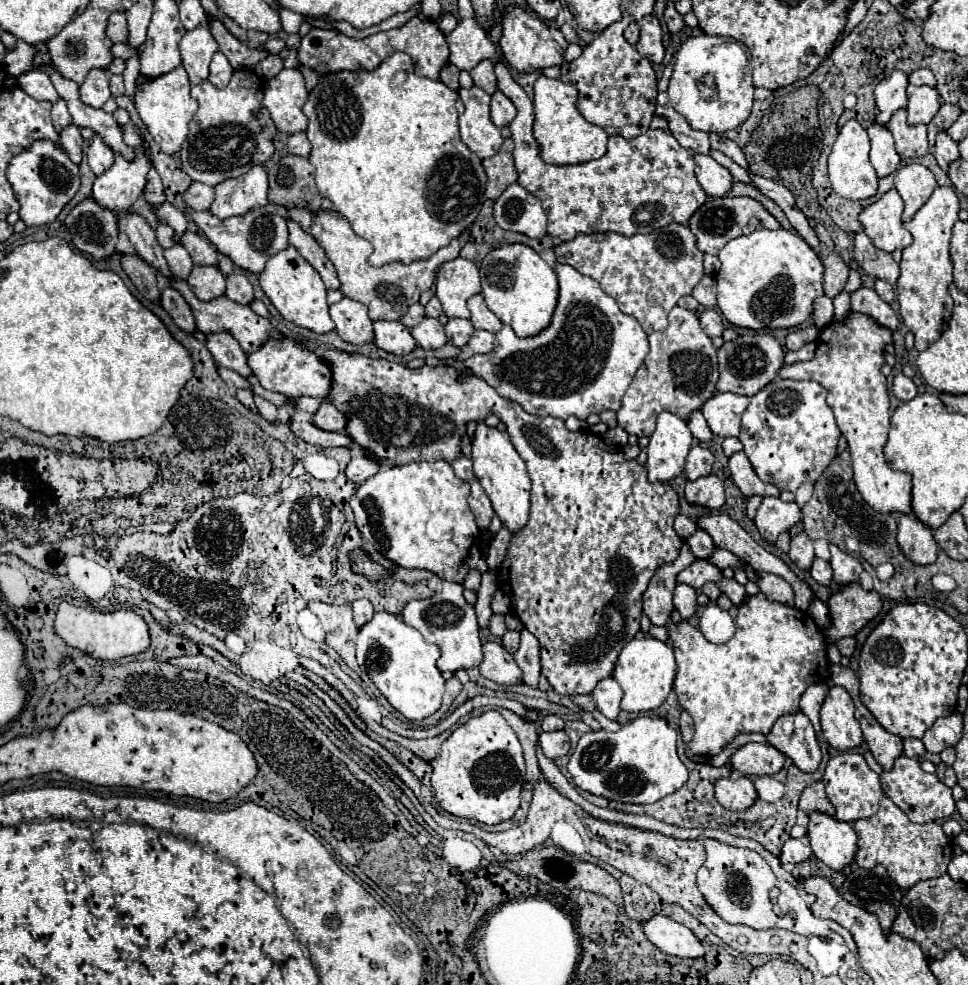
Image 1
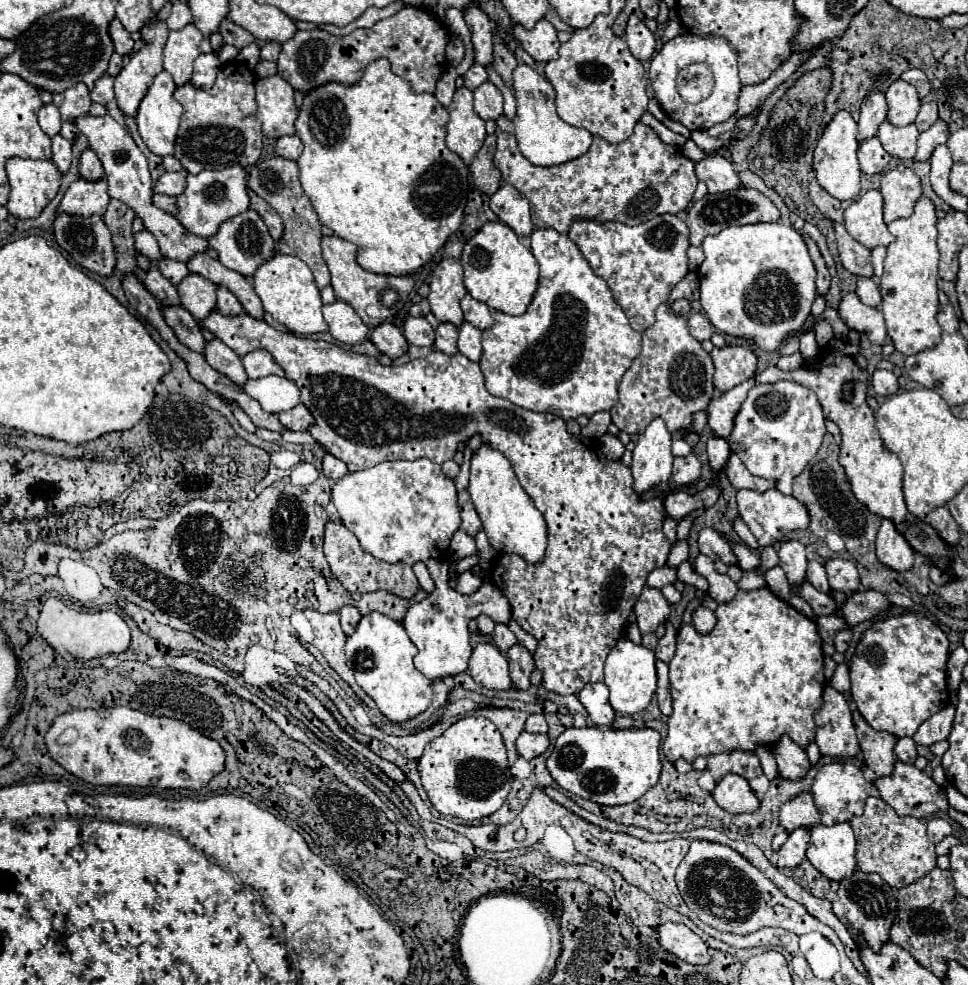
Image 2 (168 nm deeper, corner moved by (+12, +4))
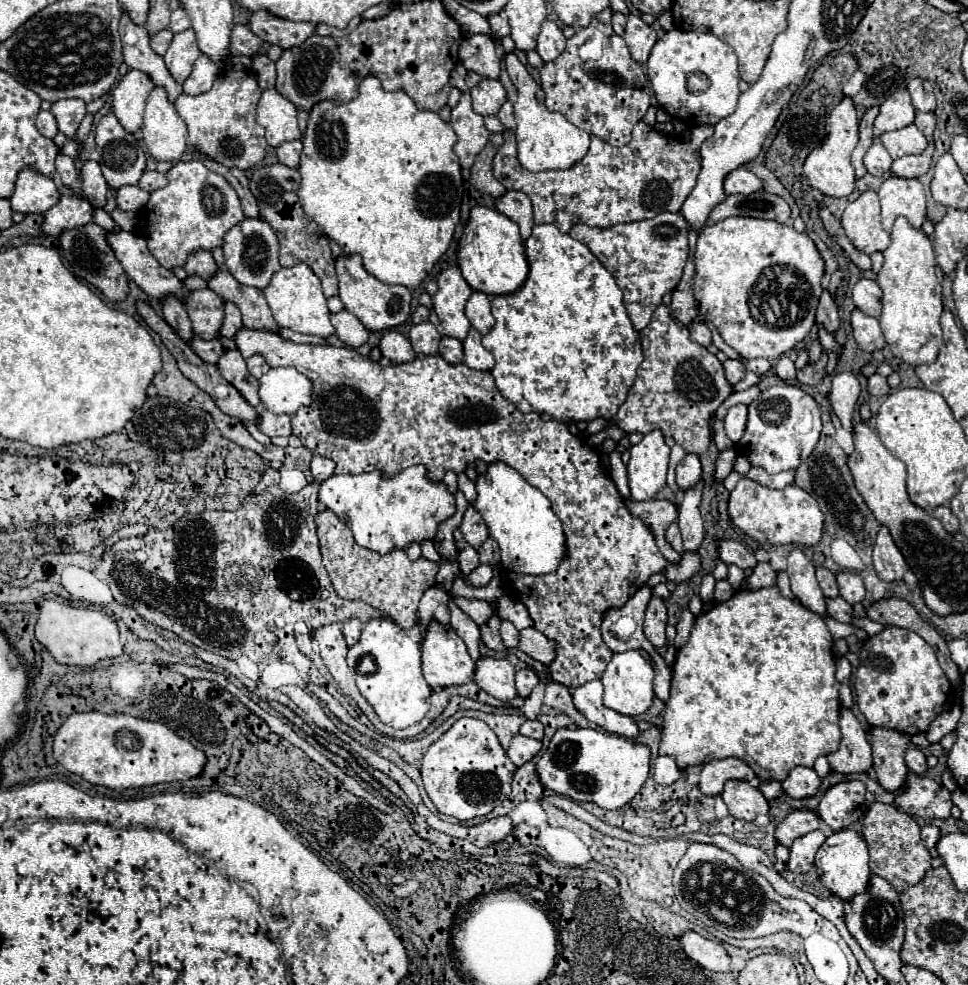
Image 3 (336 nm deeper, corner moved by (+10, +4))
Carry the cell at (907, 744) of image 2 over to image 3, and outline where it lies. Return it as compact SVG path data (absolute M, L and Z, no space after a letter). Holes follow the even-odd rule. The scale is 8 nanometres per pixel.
M910 748L910 750L906 752L906 766L908 766L912 772L916 772L916 774L924 774L928 766L926 766L926 756L922 754L922 750Z

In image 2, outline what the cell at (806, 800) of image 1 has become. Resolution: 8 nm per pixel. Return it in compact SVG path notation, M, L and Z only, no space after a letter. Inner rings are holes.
M810 792L798 794L794 800L786 802L780 808L780 826L786 832L794 832L796 828L812 828L820 824L820 814L814 806L814 798Z

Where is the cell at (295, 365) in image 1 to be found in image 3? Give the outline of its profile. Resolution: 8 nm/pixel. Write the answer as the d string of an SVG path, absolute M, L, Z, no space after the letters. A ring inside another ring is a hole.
M260 354L250 356L246 362L248 362L248 370L250 370L250 374L252 374L252 376L256 376L256 378L258 378L258 376L262 376L264 372L268 372L268 370L270 370L270 366L266 364L266 360L264 360Z

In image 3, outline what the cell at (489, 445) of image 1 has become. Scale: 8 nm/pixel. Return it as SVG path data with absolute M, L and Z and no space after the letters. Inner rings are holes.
M504 462L488 464L486 474L476 480L478 498L474 508L482 514L490 536L498 542L502 552L502 564L508 570L524 574L548 574L554 572L566 552L562 522L550 508L550 500L534 486L530 486L514 468Z

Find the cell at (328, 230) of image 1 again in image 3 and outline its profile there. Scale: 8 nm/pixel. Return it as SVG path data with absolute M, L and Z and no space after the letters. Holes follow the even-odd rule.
M342 254L336 258L336 274L338 274L338 286L340 286L340 300L344 302L344 308L360 318L360 322L372 330L390 330L400 326L408 314L410 314L410 300L412 294L406 286L392 286L384 284L372 274L368 274L360 262L358 254Z

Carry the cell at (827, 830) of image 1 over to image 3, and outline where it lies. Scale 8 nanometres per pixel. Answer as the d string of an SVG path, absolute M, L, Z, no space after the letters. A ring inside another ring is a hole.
M842 828L828 836L824 844L816 852L814 866L818 868L822 884L842 900L850 900L850 896L858 892L866 892L868 888L868 878L870 878L870 868L868 868L868 848L860 832L852 828Z

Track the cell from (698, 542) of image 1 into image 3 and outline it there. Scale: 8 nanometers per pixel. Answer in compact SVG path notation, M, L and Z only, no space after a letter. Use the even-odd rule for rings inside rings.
M716 540L716 548L718 548L718 554L720 554L720 560L728 566L736 564L742 570L756 566L754 554L748 552L738 540Z

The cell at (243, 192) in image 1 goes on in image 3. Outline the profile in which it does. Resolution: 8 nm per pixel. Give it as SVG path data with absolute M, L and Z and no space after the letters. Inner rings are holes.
M200 160L178 162L168 170L170 184L152 192L150 202L138 218L138 230L148 240L154 258L168 270L182 266L186 256L198 248L222 246L226 230L244 220L244 212L234 186L220 174L208 170Z

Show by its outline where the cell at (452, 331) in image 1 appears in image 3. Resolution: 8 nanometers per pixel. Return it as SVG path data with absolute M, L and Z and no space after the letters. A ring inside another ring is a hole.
M442 336L438 354L450 364L458 364L464 360L462 358L462 342L458 338L452 338L452 336Z

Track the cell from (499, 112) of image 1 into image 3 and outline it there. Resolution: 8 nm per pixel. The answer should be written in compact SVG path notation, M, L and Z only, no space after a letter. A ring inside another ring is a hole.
M484 78L476 88L470 90L470 94L472 94L474 112L482 116L496 114L500 106L506 102L504 86L498 80L490 80L490 78Z

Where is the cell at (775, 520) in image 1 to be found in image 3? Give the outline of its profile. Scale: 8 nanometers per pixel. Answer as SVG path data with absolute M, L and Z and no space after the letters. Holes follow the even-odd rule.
M742 478L730 494L728 512L732 522L758 544L806 544L814 546L822 538L824 516L818 508L818 502L796 486L786 486L782 490L762 488L754 480Z

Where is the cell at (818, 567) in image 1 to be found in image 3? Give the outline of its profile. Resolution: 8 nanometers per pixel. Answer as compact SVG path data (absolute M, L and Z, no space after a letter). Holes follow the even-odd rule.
M818 568L818 570L816 570L816 578L818 578L820 588L822 588L822 592L824 592L826 598L838 596L838 586L836 586L834 572L830 572L828 568Z

